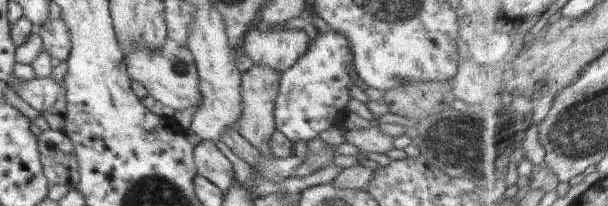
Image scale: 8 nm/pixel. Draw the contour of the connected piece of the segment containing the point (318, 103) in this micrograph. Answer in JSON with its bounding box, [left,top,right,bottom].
[273,29,354,143]

